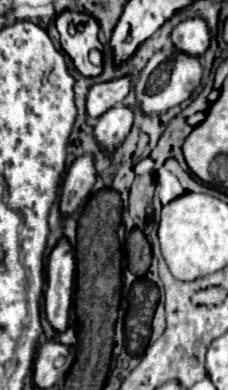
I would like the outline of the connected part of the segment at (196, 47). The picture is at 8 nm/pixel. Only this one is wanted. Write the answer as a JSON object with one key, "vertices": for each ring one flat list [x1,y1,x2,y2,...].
{"vertices":[[188,18,172,30,172,42,180,52,192,52,192,56,202,56,208,50,210,34,202,18]]}

